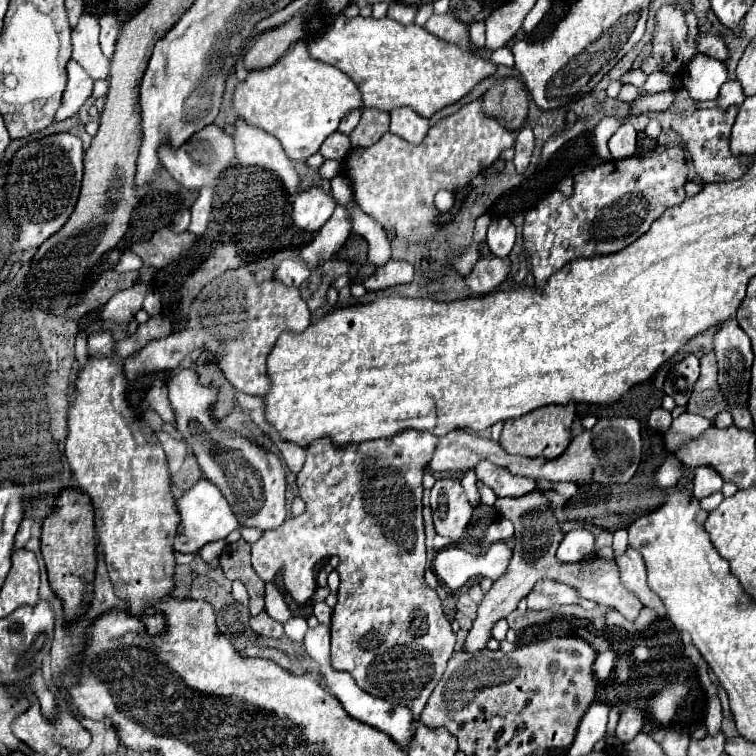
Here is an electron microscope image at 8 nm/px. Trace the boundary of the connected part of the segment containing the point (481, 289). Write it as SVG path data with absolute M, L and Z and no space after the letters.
M480 257L470 275L464 277L466 281L466 291L470 297L478 297L478 295L486 295L494 289L498 289L510 273L510 259L504 257Z

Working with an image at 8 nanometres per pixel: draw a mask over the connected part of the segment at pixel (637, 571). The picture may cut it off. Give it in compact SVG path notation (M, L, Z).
M628 547L628 551L616 559L618 567L620 567L620 577L624 579L624 585L638 595L638 599L654 609L658 615L666 615L666 607L664 603L660 601L660 597L648 587L646 583L646 565L644 565L644 559L638 551L634 551L632 547Z

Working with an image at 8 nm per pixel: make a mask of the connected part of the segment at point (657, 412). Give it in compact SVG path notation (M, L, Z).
M654 409L650 413L650 427L652 429L666 433L670 429L670 423L672 423L672 415L666 409Z

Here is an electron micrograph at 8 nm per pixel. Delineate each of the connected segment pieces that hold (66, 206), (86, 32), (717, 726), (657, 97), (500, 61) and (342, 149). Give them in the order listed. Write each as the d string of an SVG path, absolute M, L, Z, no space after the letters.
M56 133L32 141L16 153L14 161L10 163L10 173L6 181L10 217L20 227L20 237L14 243L12 253L18 249L42 245L68 221L80 193L80 183L84 175L82 159L82 141L70 133Z
M82 15L78 25L72 29L72 59L80 63L86 73L96 79L110 77L110 59L104 57L98 43L98 19L94 15Z
M711 697L708 700L705 713L705 725L708 729L708 735L715 735L721 731L723 712L721 701L718 697Z
M662 91L662 93L654 93L654 95L648 95L648 97L638 99L636 103L632 103L632 107L634 107L634 113L636 115L640 115L644 111L668 111L668 107L672 105L673 101L674 93L672 91Z
M508 47L496 49L490 61L492 61L492 63L496 63L496 65L506 65L506 67L514 67L514 55L512 55L512 51L510 51Z
M332 133L328 139L326 139L326 143L320 147L320 153L326 157L326 159L344 159L346 155L348 155L348 151L352 149L352 145L350 145L350 139L346 137L346 135L342 135L342 133Z

